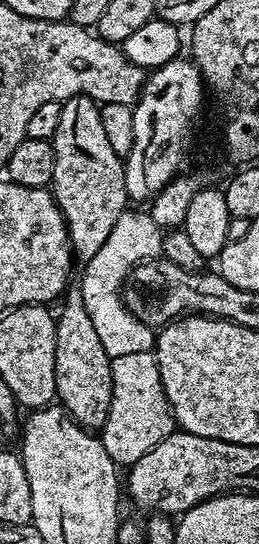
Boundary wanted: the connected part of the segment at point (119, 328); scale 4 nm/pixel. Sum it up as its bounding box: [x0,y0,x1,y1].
[78,207,164,357]

